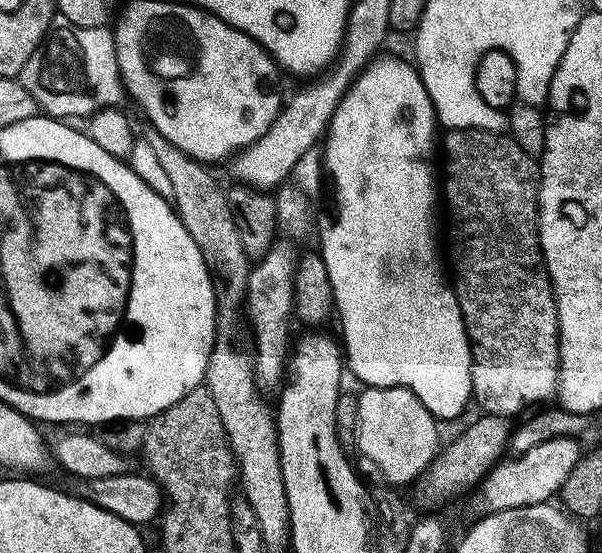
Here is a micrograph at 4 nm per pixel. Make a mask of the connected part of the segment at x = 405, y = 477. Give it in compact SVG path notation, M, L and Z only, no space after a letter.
M400 386L387 388L363 387L358 398L357 451L362 451L394 484L413 485L440 451L439 421L412 394Z

